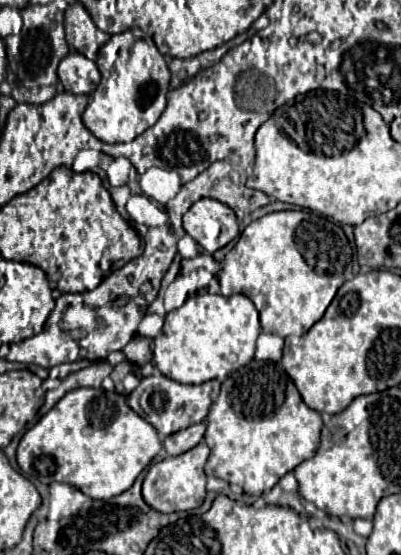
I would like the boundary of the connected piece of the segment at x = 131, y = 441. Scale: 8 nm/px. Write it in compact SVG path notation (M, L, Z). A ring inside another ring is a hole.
M76 388L22 436L18 444L18 464L30 478L40 480L42 484L66 482L70 486L78 486L78 490L90 498L106 500L126 492L134 484L136 476L154 460L160 448L162 444L154 426L128 408L124 394L104 392L102 388Z

